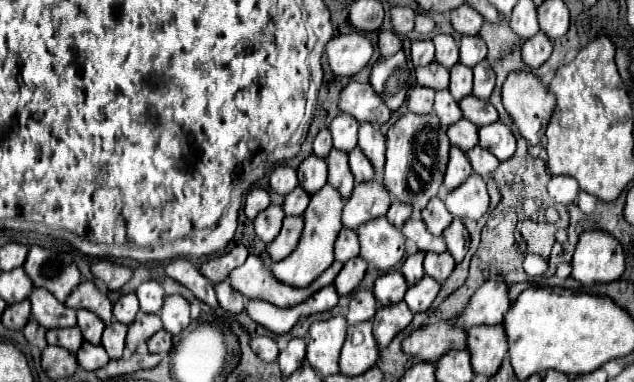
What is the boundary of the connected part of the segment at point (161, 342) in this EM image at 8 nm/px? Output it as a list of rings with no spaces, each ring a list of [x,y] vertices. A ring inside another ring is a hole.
[[[161,329],[157,335],[153,335],[153,339],[147,341],[147,345],[151,353],[169,353],[173,349],[173,337]]]

